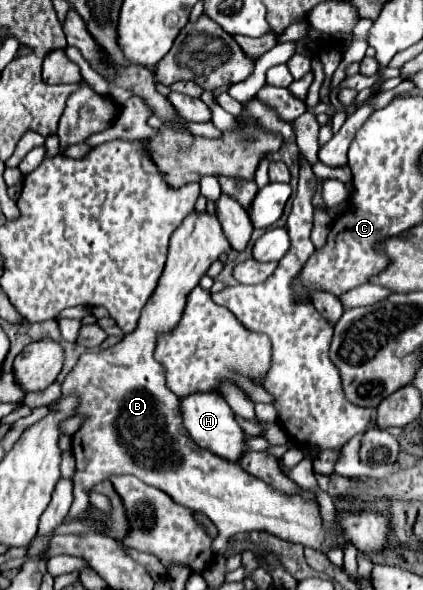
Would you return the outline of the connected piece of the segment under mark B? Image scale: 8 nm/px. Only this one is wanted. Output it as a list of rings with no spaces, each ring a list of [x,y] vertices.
[[[193,212],[191,216],[187,216],[183,220],[183,224],[175,230],[175,234],[171,236],[169,242],[169,256],[167,256],[167,264],[165,270],[157,282],[155,292],[151,294],[149,302],[143,306],[141,310],[141,318],[137,322],[137,328],[131,332],[131,336],[127,334],[119,344],[103,350],[103,352],[87,352],[79,358],[77,366],[67,374],[65,382],[63,382],[63,394],[77,394],[79,396],[79,410],[77,414],[85,414],[87,420],[81,426],[81,430],[73,436],[73,444],[71,444],[71,452],[75,456],[75,500],[73,506],[69,510],[69,516],[64,522],[71,522],[71,518],[75,518],[79,512],[83,512],[89,504],[89,490],[101,482],[107,480],[107,476],[115,476],[113,472],[125,472],[125,474],[133,474],[139,480],[143,480],[145,484],[151,484],[155,488],[161,488],[165,494],[169,494],[175,504],[187,506],[195,512],[203,512],[217,528],[217,544],[215,544],[215,552],[223,554],[225,546],[229,544],[229,540],[239,534],[239,532],[251,532],[251,530],[263,530],[263,532],[271,532],[283,540],[295,542],[295,544],[303,544],[305,548],[313,548],[321,554],[327,554],[333,548],[341,548],[345,550],[347,544],[353,544],[357,548],[357,552],[363,554],[379,554],[385,552],[391,546],[391,524],[389,518],[385,518],[381,512],[337,512],[337,524],[341,530],[335,528],[325,528],[323,526],[323,518],[319,512],[319,504],[315,500],[305,500],[299,494],[283,494],[275,488],[271,488],[269,484],[265,484],[263,480],[251,476],[249,472],[245,472],[239,464],[231,464],[207,450],[199,450],[197,444],[191,440],[189,432],[183,428],[183,418],[179,412],[179,398],[167,388],[165,382],[165,372],[163,366],[153,358],[155,346],[159,342],[159,336],[171,332],[181,316],[183,316],[183,308],[187,302],[189,292],[199,284],[201,276],[207,272],[207,268],[227,250],[227,238],[221,232],[221,224],[217,220],[217,216],[211,216],[209,212],[205,214],[197,214]]]

